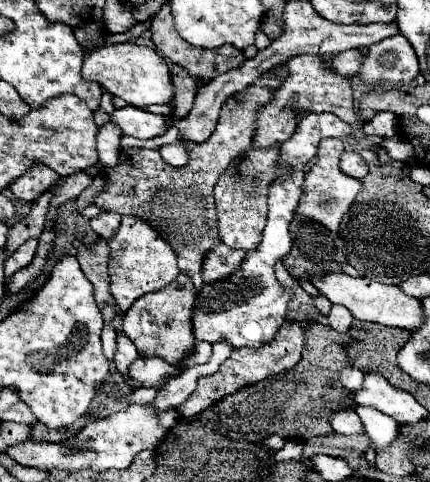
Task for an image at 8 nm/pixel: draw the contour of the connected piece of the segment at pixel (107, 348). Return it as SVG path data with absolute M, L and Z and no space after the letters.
M103 324L101 340L103 340L103 352L105 352L105 356L109 360L113 360L113 352L115 352L115 328L113 328L113 324Z

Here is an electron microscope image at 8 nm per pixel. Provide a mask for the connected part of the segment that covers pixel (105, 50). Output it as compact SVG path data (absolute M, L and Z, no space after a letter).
M135 42L125 44L107 44L103 48L93 50L81 68L81 76L85 80L97 82L109 94L123 98L131 106L151 106L151 104L169 104L173 98L173 84L169 68L153 48L139 46Z

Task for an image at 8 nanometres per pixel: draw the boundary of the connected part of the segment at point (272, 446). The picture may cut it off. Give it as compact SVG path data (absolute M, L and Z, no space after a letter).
M271 434L271 436L267 436L267 438L261 442L261 446L267 448L267 450L271 450L271 452L281 450L283 444L285 444L285 438L281 438L279 434Z

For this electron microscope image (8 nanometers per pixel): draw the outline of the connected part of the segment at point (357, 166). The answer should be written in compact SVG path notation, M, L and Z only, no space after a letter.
M345 150L341 154L339 168L341 168L343 174L347 174L351 178L357 178L357 180L361 180L361 178L367 176L367 162L357 152L353 152L353 150L349 150L349 152Z

